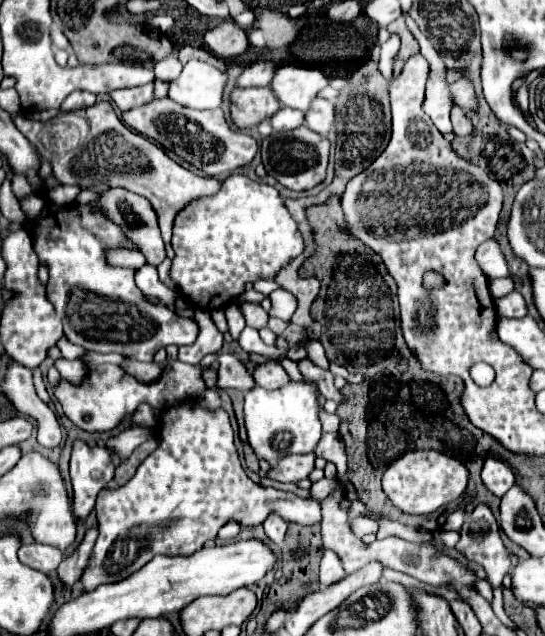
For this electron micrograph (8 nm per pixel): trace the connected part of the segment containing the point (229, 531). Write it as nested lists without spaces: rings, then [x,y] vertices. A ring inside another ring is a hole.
[[[229,520],[221,530],[219,530],[219,538],[221,540],[231,540],[231,538],[235,538],[237,534],[241,532],[241,526],[239,526],[239,522],[235,522],[235,520]]]

